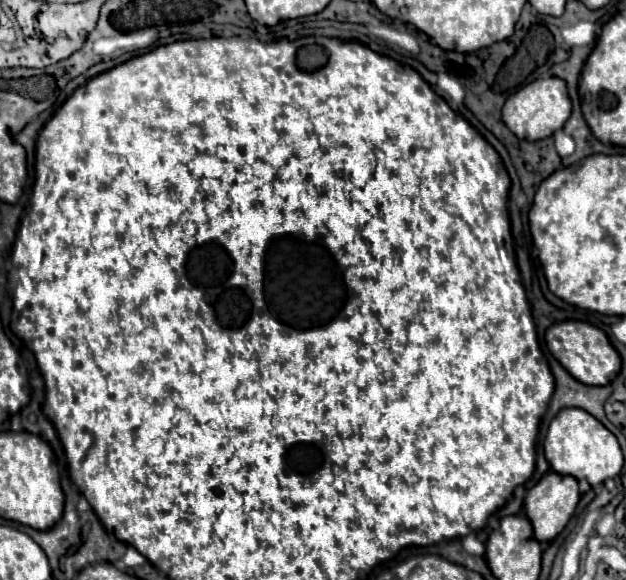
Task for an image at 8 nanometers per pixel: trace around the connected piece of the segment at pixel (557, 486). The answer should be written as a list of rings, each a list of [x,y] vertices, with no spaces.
[[[547,472],[525,496],[525,514],[531,520],[535,538],[539,538],[539,542],[553,540],[573,516],[577,502],[579,502],[579,482],[573,476]]]

